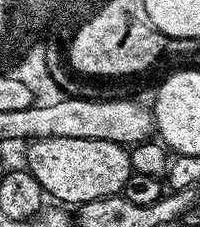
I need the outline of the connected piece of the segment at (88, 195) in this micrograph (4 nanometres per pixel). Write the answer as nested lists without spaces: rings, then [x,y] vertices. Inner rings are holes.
[[[105,139],[32,140],[26,149],[25,168],[34,175],[37,183],[41,183],[48,198],[56,197],[59,200],[56,202],[67,207],[78,207],[93,199],[122,194],[133,172],[130,152],[124,146]]]

